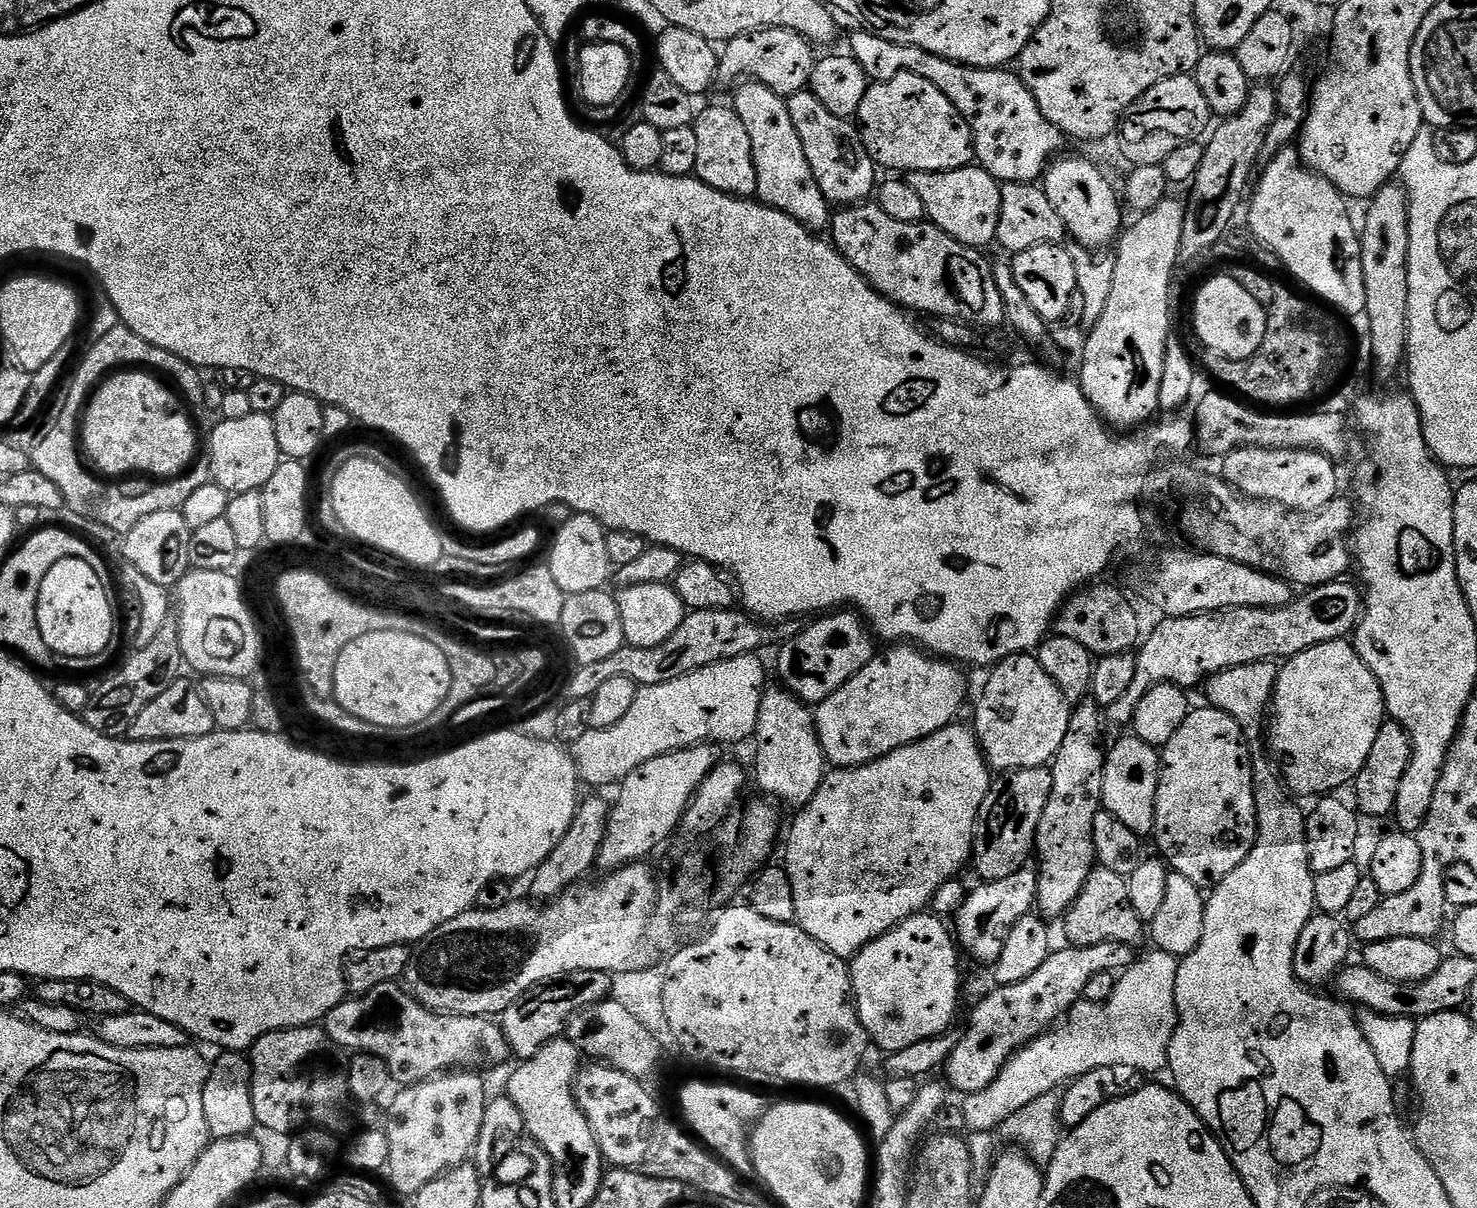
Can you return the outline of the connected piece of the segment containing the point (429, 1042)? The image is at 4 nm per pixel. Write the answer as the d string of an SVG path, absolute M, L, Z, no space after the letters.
M396 982L378 986L364 996L346 998L324 1017L322 1027L327 1032L329 1041L337 1049L349 1048L349 1053L352 1054L369 1052L382 1058L382 1062L386 1062L390 1070L393 1081L400 1086L421 1084L432 1076L453 1070L484 1070L480 1068L492 1068L495 1064L504 1064L510 1060L504 1029L495 1019L487 1016L450 1016L434 1012L422 1006Z

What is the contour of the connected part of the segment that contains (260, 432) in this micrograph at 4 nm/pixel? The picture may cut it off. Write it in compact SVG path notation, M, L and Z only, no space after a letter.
M252 411L246 418L221 419L219 423L208 440L206 463L211 483L230 494L262 490L274 478L274 470L278 470L282 459L272 417Z

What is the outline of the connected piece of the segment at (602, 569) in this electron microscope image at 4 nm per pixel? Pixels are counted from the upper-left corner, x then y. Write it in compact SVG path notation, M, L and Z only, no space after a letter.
M574 514L555 531L556 537L552 540L552 549L546 560L546 567L550 574L554 574L554 582L558 582L560 589L568 596L601 591L614 572L610 554L606 554L606 529L594 518Z

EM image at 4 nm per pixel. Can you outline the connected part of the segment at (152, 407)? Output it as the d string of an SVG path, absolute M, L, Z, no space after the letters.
M124 370L109 375L87 401L82 416L82 448L87 459L96 463L95 471L105 477L116 478L112 476L124 476L127 472L149 472L156 476L152 478L175 478L197 459L196 432L179 398L163 384L163 379L147 374L152 375L144 370Z

